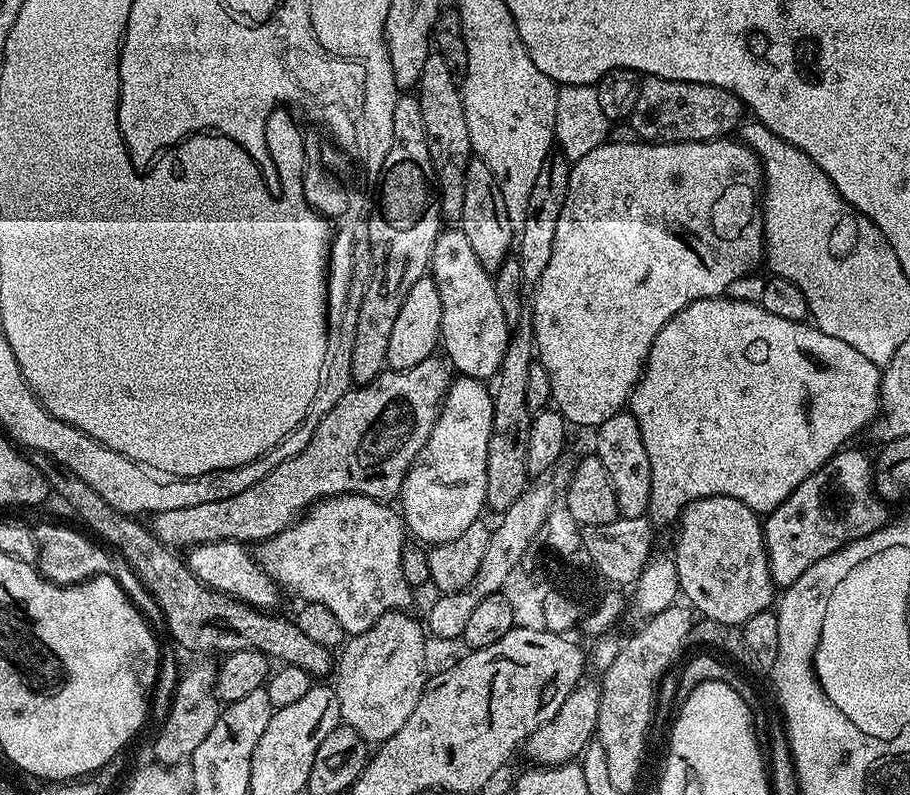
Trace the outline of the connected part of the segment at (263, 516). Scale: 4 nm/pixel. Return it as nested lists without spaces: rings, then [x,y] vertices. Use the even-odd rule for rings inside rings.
[[[436,354],[427,356],[422,362],[418,362],[418,366],[381,372],[380,376],[374,378],[369,384],[361,384],[353,387],[352,391],[347,392],[334,406],[334,410],[330,410],[326,414],[326,418],[322,418],[318,422],[318,430],[314,430],[314,438],[310,438],[310,442],[306,442],[306,450],[302,450],[294,458],[286,458],[286,462],[282,462],[282,466],[274,466],[274,470],[270,470],[270,474],[266,474],[266,478],[262,478],[262,482],[254,482],[254,486],[249,486],[246,490],[242,490],[242,494],[234,494],[222,502],[205,502],[202,506],[186,506],[182,510],[153,512],[150,516],[150,520],[152,520],[152,524],[150,523],[152,535],[157,536],[165,546],[173,550],[181,550],[180,548],[191,550],[198,544],[213,544],[219,540],[237,540],[240,544],[252,546],[252,543],[255,545],[257,542],[269,540],[271,536],[276,536],[283,528],[289,528],[313,504],[325,500],[327,496],[341,496],[349,492],[350,494],[362,494],[366,498],[374,498],[375,500],[383,500],[385,502],[395,501],[399,497],[400,487],[406,478],[406,474],[412,469],[413,464],[420,459],[420,451],[426,446],[426,442],[430,438],[430,430],[434,430],[434,422],[440,416],[444,397],[448,395],[448,385],[452,383],[453,379],[454,372],[447,359],[441,358]]]

